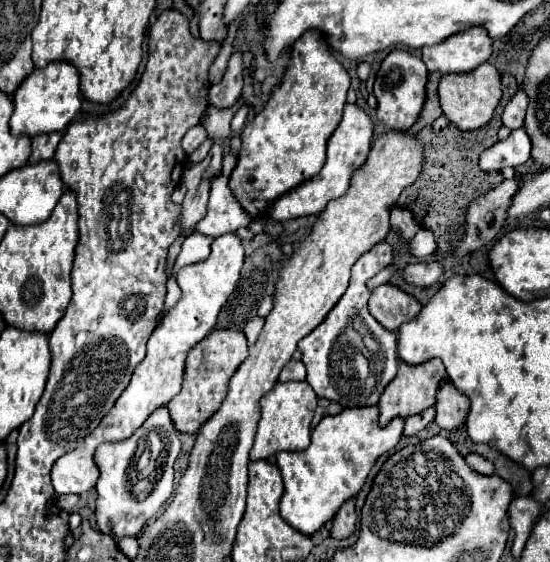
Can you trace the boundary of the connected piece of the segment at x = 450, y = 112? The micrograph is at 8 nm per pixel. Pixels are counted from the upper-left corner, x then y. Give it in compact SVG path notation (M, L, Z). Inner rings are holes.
M481 64L467 74L449 74L439 82L439 100L445 118L455 124L459 130L477 130L485 126L501 100L501 76L491 64Z

